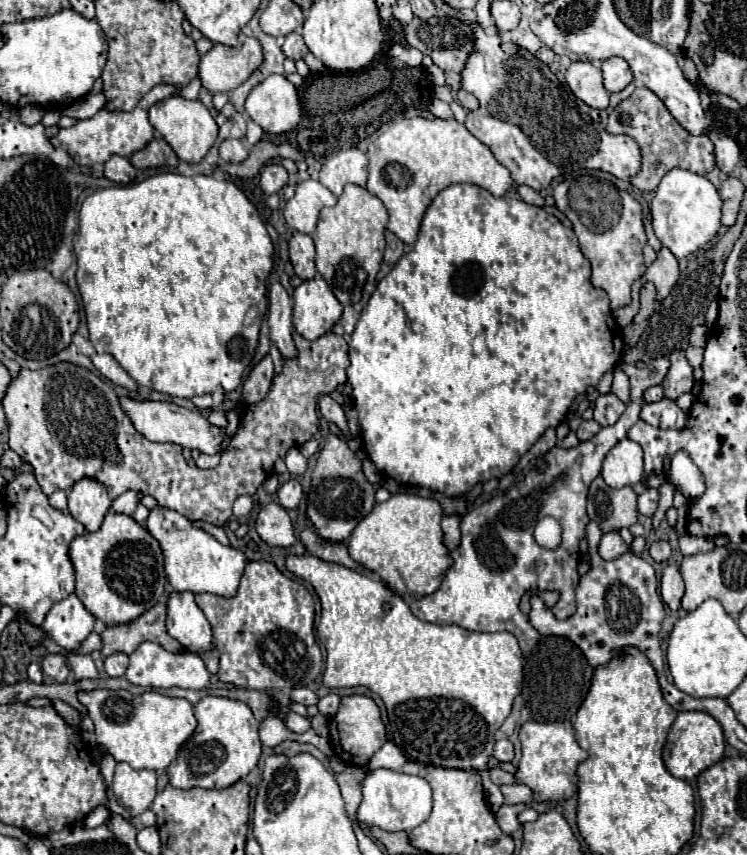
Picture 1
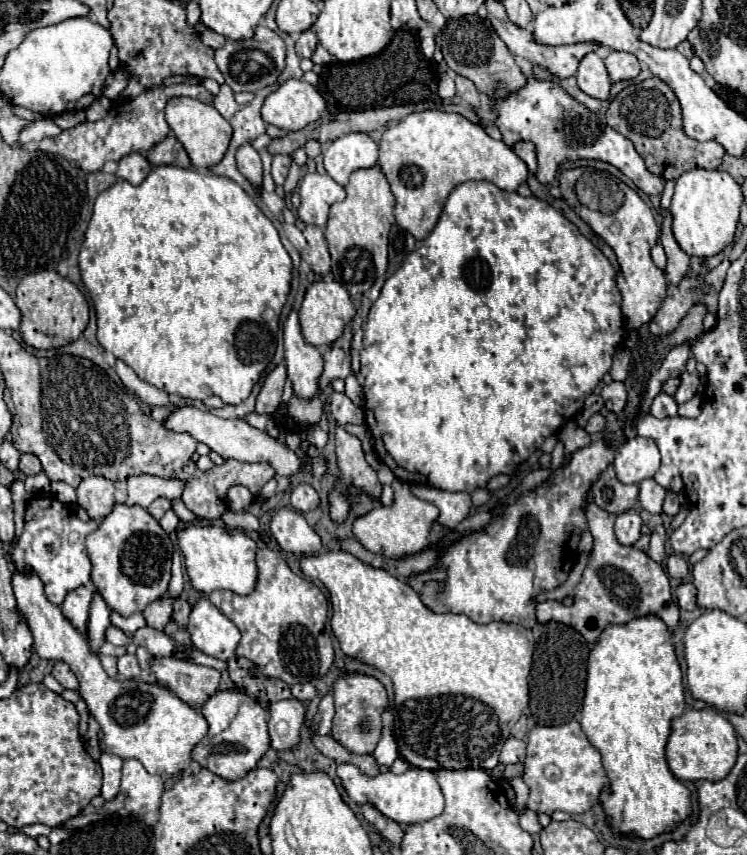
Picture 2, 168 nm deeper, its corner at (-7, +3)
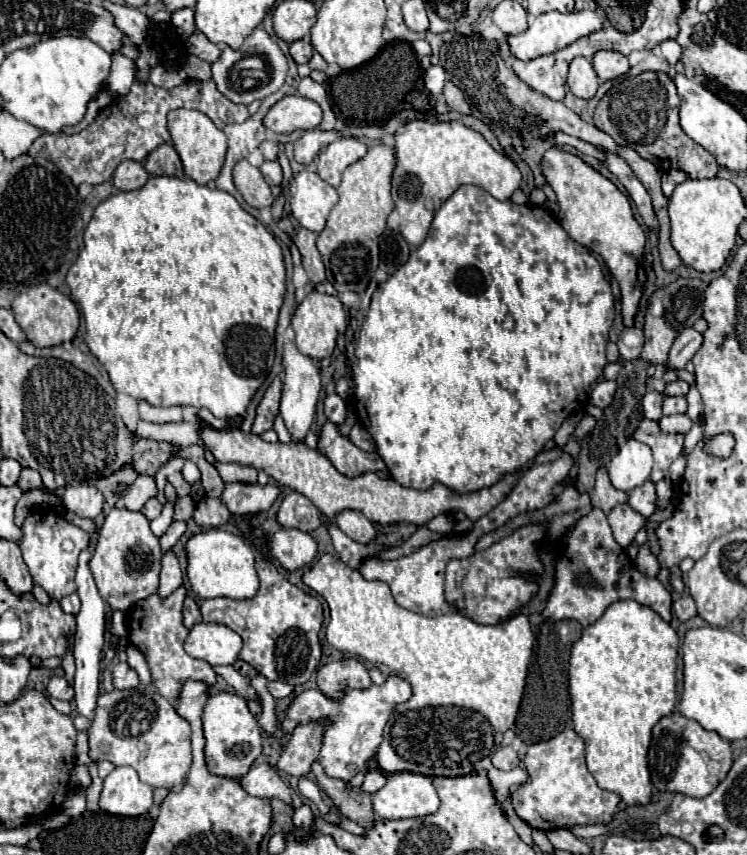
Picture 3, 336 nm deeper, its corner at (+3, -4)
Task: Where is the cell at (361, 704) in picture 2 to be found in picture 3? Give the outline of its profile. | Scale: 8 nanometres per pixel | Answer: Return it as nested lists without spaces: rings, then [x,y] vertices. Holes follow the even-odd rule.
[[[357,659],[333,661],[317,671],[317,687],[331,701],[341,701],[347,689],[369,689],[369,671]]]

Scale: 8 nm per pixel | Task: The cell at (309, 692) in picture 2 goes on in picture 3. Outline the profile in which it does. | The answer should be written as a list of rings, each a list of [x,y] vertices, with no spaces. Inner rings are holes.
[[[271,681],[267,687],[269,687],[269,693],[275,699],[283,699],[283,697],[289,697],[293,693],[291,685],[285,685],[285,683],[279,683],[279,681]]]

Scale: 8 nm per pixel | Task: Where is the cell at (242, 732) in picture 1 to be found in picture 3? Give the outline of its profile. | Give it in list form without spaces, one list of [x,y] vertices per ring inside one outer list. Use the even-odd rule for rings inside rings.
[[[213,693],[203,709],[203,733],[205,733],[205,763],[209,773],[239,779],[243,777],[255,759],[261,755],[261,731],[257,719],[249,713],[247,701],[235,693]]]

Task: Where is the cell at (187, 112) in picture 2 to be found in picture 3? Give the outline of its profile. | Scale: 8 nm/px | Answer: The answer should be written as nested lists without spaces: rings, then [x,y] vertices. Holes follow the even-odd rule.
[[[173,109],[173,111],[169,111],[167,129],[171,133],[173,147],[183,161],[185,175],[199,185],[207,185],[209,181],[213,181],[217,177],[217,173],[221,171],[221,165],[225,159],[225,151],[227,151],[225,133],[205,113],[195,111],[195,109]]]

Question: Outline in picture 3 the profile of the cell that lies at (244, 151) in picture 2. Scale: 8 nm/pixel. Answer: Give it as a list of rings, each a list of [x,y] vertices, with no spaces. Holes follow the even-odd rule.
[[[241,159],[233,167],[233,181],[235,181],[235,187],[239,189],[239,193],[243,195],[243,199],[251,207],[259,209],[259,207],[273,203],[273,195],[271,195],[269,185],[265,183],[261,171],[257,167],[249,165],[249,161]]]

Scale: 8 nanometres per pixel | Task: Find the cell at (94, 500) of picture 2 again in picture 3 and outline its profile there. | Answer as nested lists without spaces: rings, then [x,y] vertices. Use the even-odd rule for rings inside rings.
[[[69,485],[63,493],[63,505],[79,517],[97,519],[103,513],[105,499],[93,485]]]

